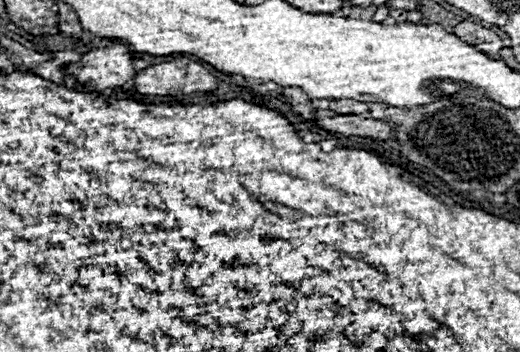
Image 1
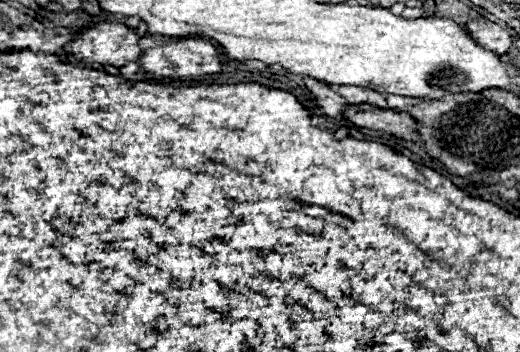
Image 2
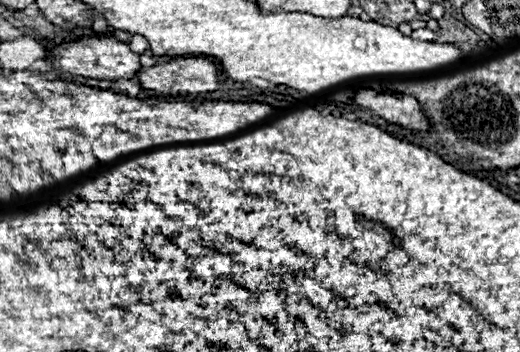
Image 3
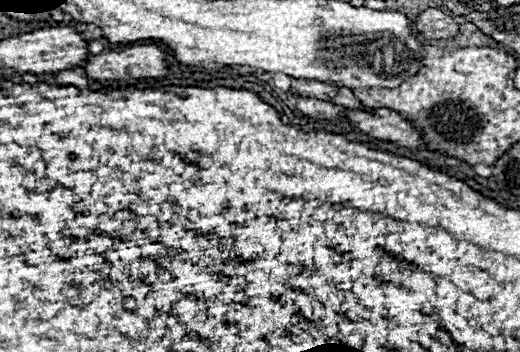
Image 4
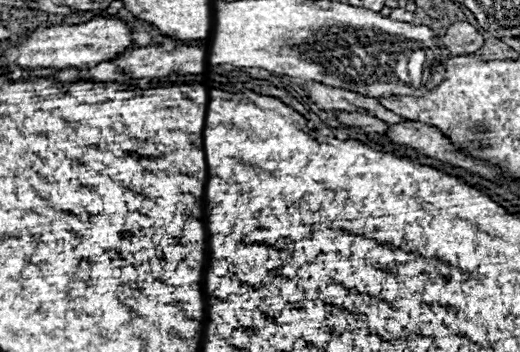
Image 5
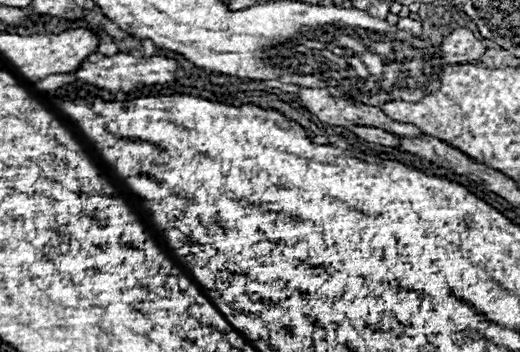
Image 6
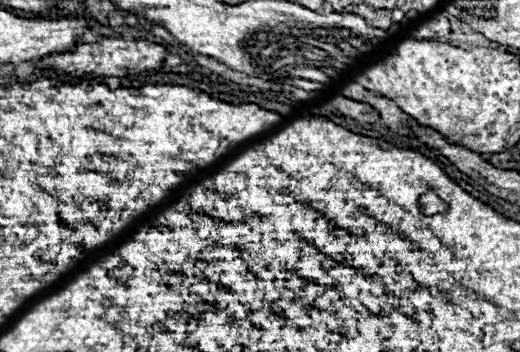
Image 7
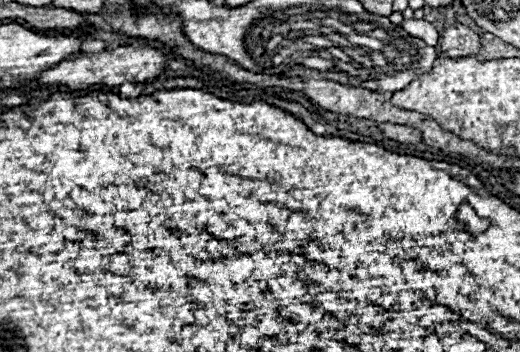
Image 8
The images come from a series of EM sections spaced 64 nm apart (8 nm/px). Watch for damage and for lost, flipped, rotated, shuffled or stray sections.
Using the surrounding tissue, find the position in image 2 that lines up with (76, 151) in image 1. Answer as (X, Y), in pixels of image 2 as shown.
(88, 127)

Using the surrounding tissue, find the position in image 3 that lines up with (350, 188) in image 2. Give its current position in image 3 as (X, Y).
(345, 171)

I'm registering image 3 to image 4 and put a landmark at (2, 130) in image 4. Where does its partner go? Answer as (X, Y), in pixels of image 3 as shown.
(40, 134)

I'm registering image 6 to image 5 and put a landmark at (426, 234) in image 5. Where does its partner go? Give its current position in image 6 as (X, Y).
(426, 242)

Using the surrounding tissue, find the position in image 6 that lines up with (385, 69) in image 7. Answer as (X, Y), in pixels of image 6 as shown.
(419, 100)

